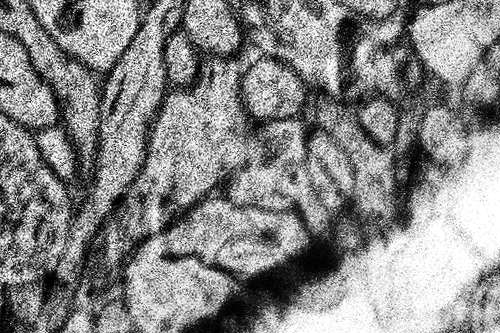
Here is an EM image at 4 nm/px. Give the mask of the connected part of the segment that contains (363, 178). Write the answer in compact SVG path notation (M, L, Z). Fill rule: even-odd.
M327 94L315 97L316 105L312 108L312 116L316 119L315 127L319 131L330 134L338 150L346 154L350 162L350 170L354 172L354 190L351 203L368 220L376 224L388 224L398 216L398 192L396 196L396 164L394 153L387 144L374 142L366 130L362 130L362 122L358 122L358 114L353 105L343 104L343 99Z

